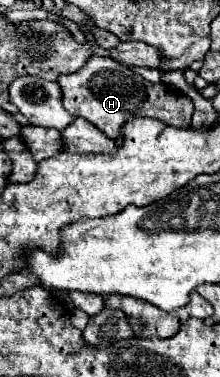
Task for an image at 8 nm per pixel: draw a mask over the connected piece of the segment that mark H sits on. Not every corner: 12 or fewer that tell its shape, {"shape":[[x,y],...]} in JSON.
{"shape":[[94,56],[58,78],[66,110],[112,140],[136,116],[190,128],[194,104]]}

